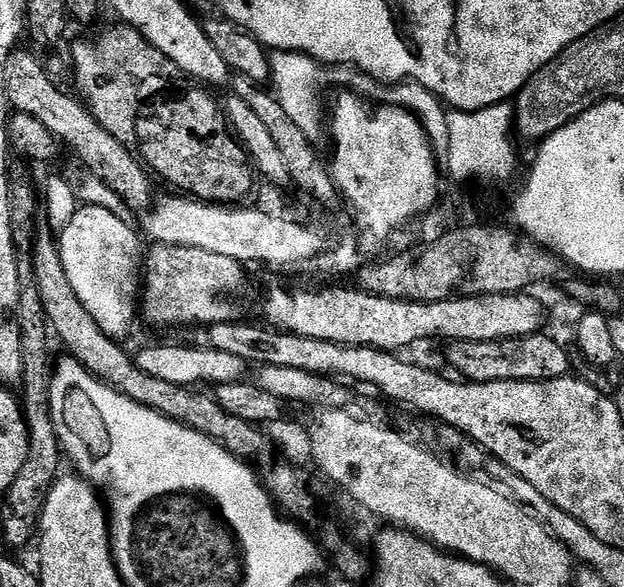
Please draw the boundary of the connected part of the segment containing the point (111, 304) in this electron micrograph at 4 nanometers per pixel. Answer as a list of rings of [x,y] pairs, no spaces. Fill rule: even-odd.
[[[84,206],[77,209],[74,220],[59,231],[58,241],[62,268],[66,268],[74,293],[82,304],[86,304],[86,312],[98,320],[98,328],[112,338],[124,340],[132,330],[132,321],[138,318],[138,299],[142,294],[142,250],[140,254],[140,238],[115,214],[104,206]]]

